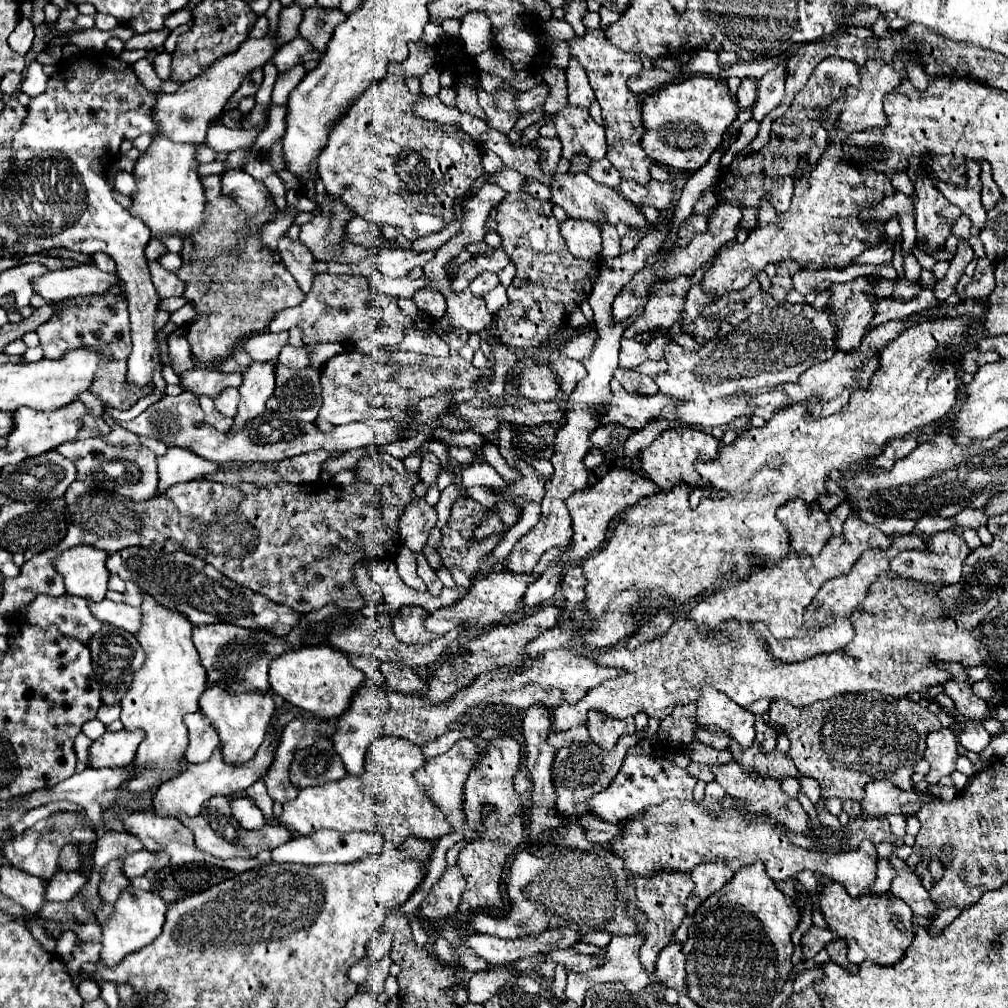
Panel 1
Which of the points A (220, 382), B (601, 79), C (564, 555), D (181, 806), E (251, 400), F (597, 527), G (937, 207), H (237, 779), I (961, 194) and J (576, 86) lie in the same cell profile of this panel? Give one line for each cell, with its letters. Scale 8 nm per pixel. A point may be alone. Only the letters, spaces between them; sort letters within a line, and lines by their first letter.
A
B
C F
D H
E
G
I
J

